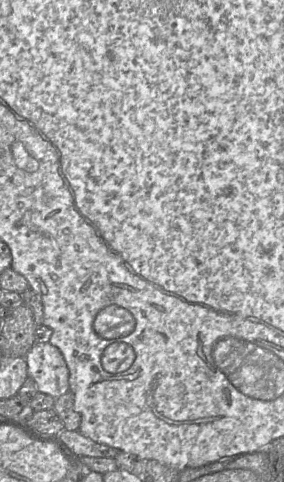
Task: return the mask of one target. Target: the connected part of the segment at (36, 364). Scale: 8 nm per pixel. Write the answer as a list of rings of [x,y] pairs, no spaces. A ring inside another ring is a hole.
[[[35,343],[26,355],[28,377],[32,378],[38,392],[59,398],[69,388],[69,369],[61,351],[51,344]]]

